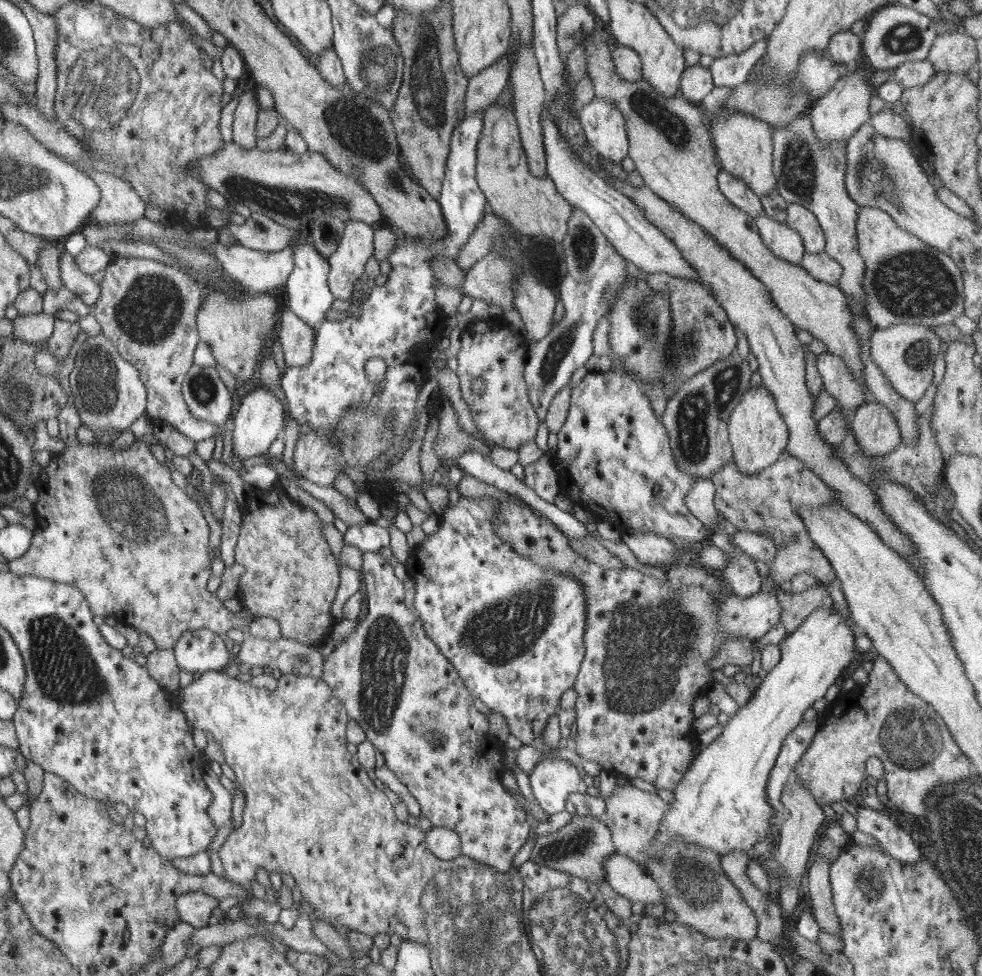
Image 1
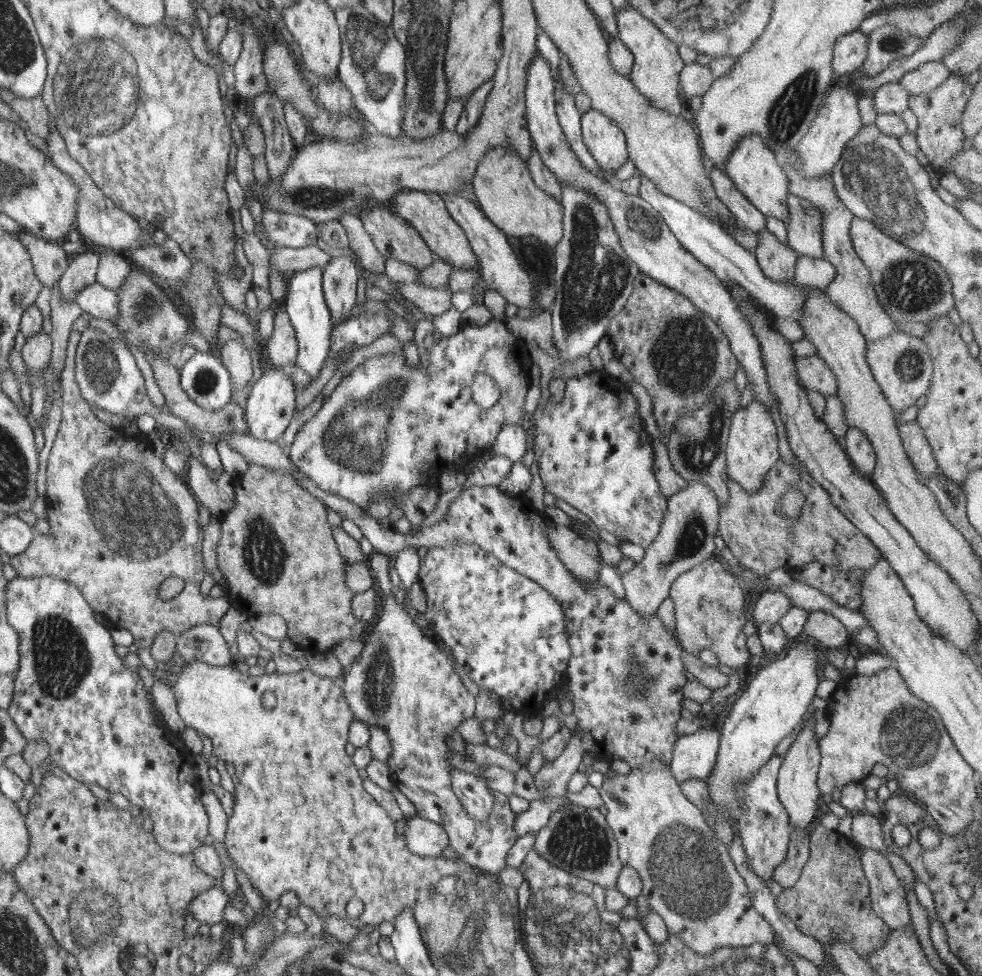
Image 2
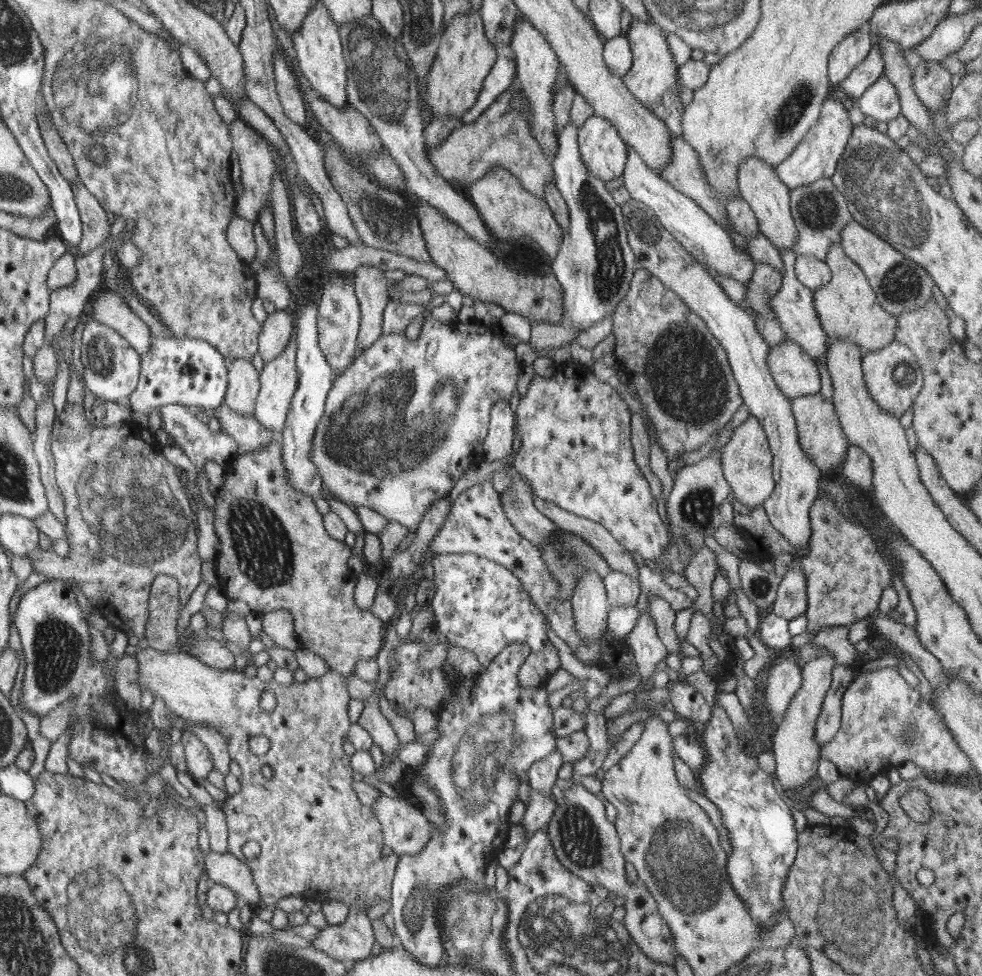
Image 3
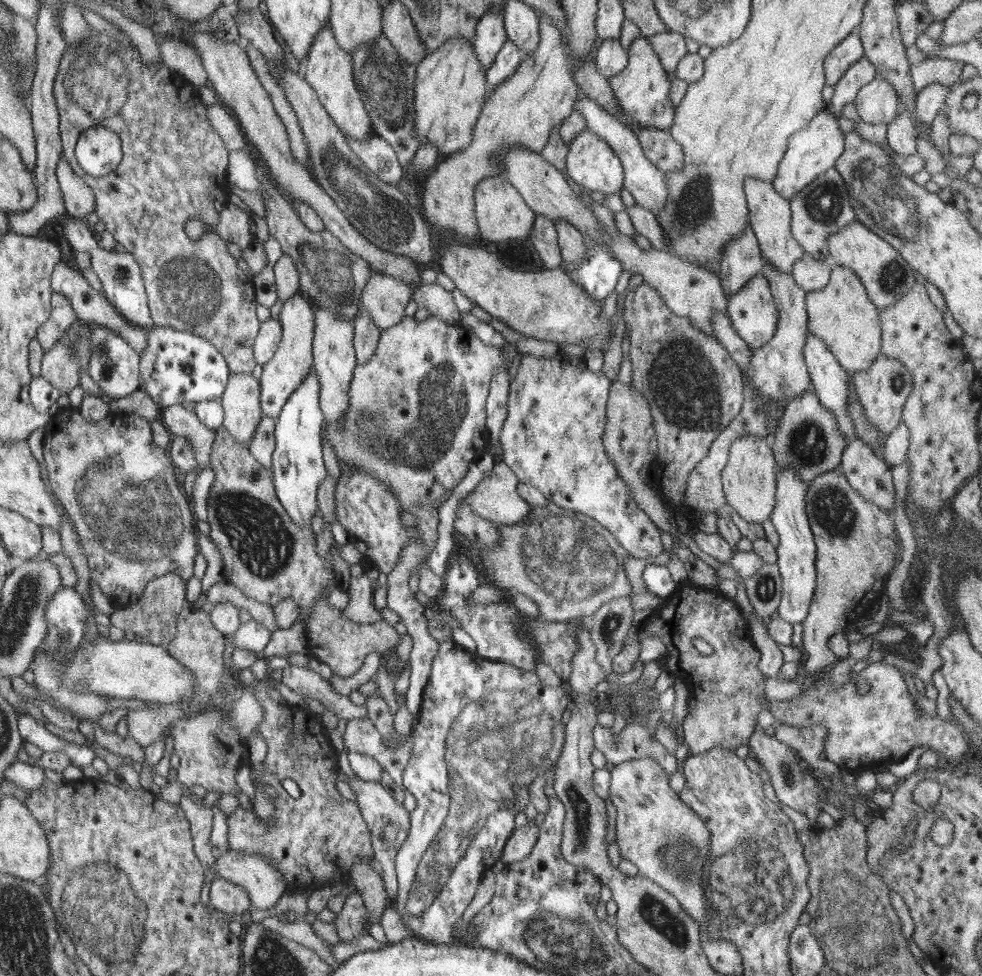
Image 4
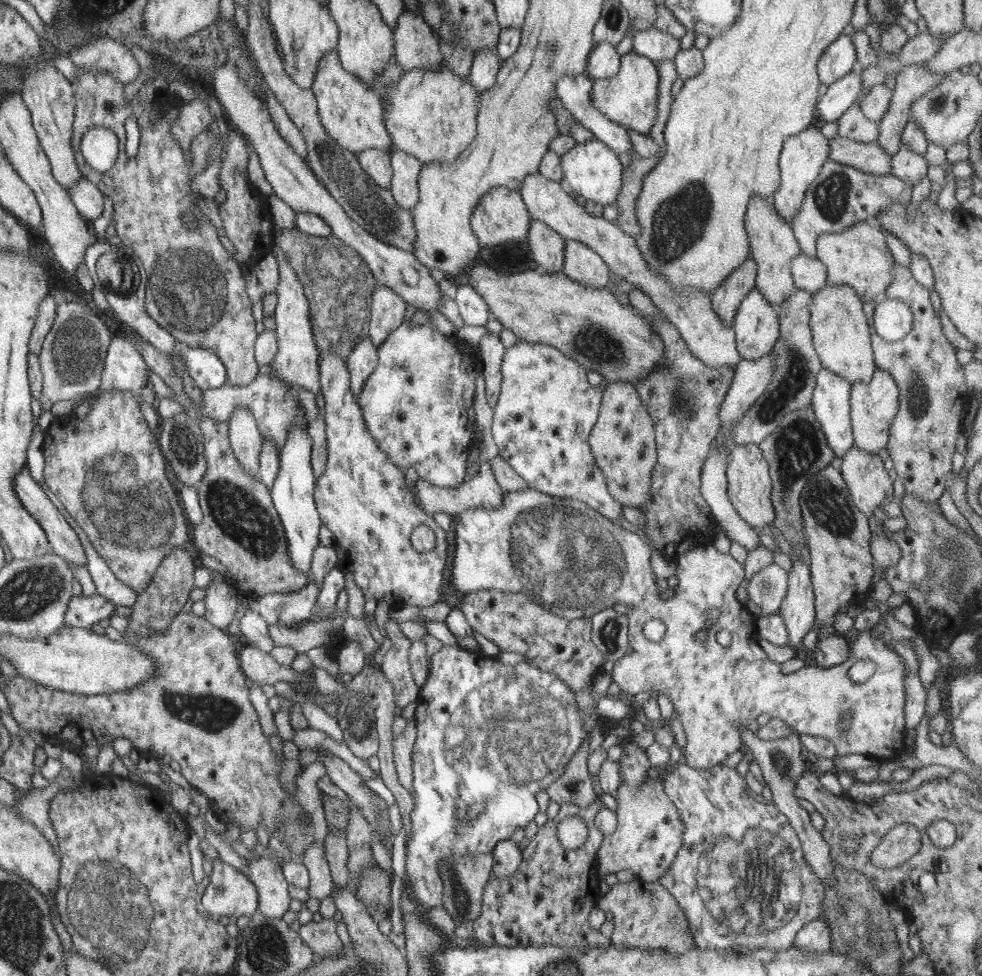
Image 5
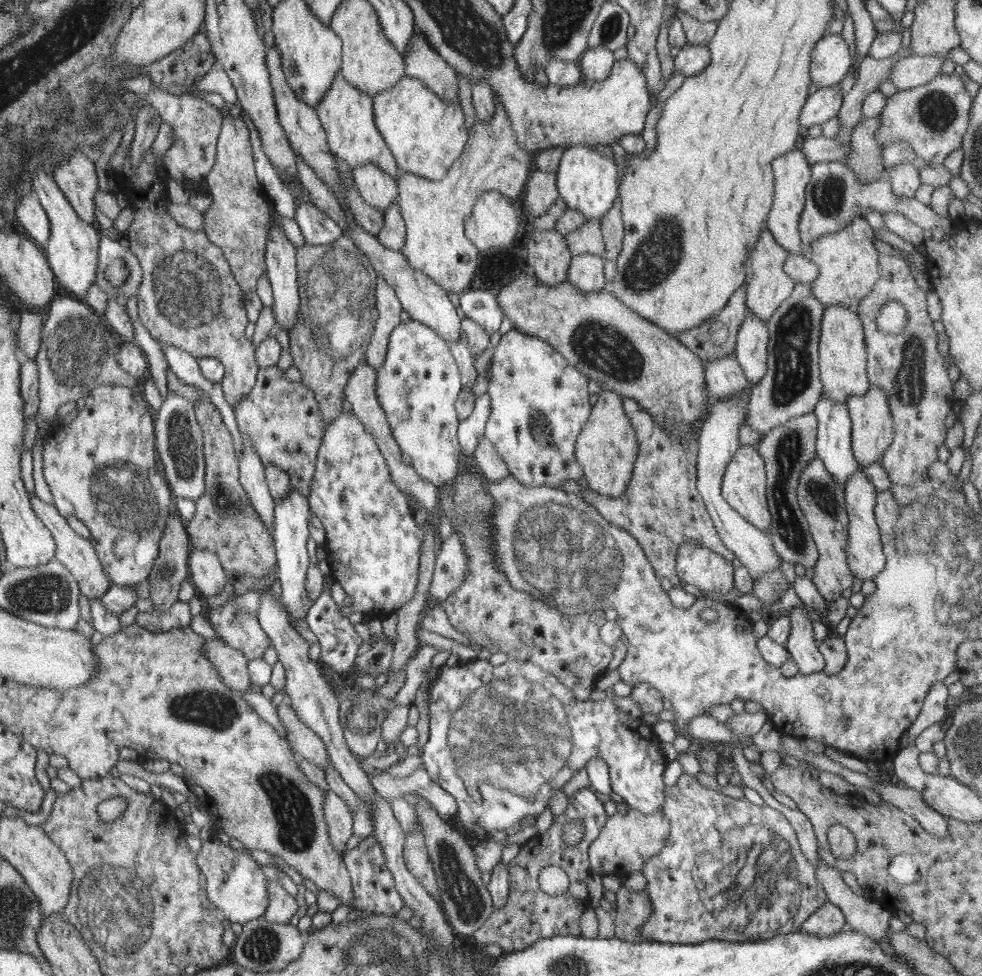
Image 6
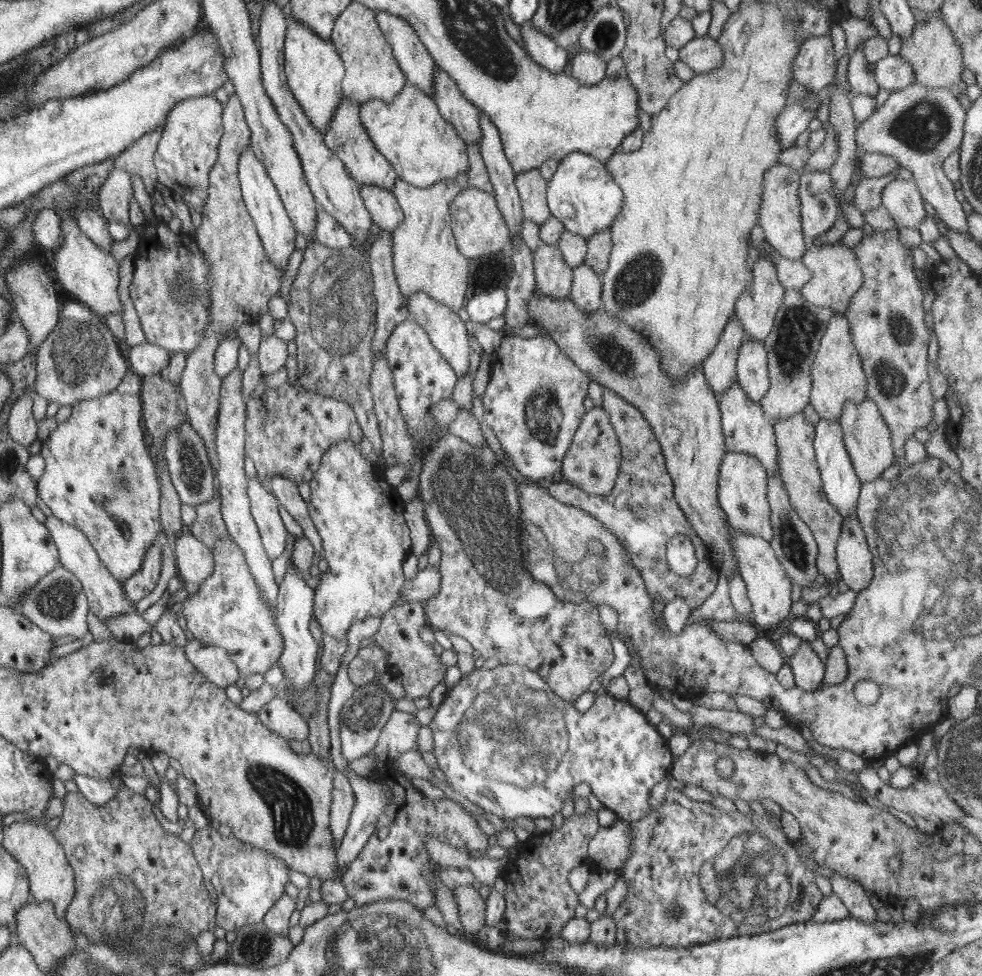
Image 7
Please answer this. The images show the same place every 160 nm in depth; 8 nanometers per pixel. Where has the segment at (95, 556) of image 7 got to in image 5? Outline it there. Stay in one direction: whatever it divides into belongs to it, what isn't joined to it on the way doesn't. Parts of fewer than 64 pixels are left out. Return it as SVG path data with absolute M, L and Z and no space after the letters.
M28 467L15 476L14 489L23 507L43 525L51 551L67 560L69 566L72 562L87 566L87 556L78 536L74 534L72 526L64 520L60 510L52 504L52 500L48 500L46 492L30 476Z

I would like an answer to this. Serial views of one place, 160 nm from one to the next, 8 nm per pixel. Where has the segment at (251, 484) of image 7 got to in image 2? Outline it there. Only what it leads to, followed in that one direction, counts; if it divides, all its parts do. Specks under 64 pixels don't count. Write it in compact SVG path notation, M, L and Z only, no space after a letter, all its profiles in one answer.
M232 338L232 340L224 342L222 350L217 353L221 355L224 365L230 370L236 390L246 388L254 376L252 354L246 348L246 344L242 340L234 340Z

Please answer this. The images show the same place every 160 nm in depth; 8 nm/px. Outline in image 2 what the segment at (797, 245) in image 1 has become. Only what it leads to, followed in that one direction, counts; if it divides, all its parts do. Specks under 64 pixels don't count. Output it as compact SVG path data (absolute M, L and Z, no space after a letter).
M768 229L757 233L759 245L755 250L760 268L773 281L784 282L795 276L795 264L798 254L789 243L782 243Z

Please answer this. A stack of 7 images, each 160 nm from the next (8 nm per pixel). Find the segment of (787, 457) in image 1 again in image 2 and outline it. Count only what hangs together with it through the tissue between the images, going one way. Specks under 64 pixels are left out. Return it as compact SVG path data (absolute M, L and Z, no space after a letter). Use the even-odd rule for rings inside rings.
M780 457L763 481L758 492L749 493L727 476L729 502L724 508L719 503L718 533L739 564L756 574L768 575L778 568L790 571L815 560L823 565L839 566L842 570L855 566L869 569L882 558L872 541L834 506L828 491L807 470L800 472ZM791 484L805 496L797 519L789 519L777 511L781 496Z

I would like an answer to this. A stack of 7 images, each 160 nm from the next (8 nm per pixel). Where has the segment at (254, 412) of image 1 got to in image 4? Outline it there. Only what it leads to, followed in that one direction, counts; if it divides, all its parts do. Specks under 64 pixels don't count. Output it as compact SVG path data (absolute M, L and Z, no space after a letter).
M301 292L283 304L279 315L279 322L283 326L282 343L275 357L263 367L259 381L263 415L276 420L290 396L299 390L311 374L314 366L315 311L314 305Z

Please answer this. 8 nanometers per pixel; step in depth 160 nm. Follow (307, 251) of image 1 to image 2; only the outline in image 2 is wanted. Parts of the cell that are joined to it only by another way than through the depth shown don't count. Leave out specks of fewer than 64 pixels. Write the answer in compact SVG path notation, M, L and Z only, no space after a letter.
M314 267L295 272L288 277L288 292L284 310L294 323L296 337L299 342L299 356L295 363L302 372L310 376L310 384L320 376L320 370L330 354L331 333L333 332L331 310L328 309L326 293L323 291L323 268Z

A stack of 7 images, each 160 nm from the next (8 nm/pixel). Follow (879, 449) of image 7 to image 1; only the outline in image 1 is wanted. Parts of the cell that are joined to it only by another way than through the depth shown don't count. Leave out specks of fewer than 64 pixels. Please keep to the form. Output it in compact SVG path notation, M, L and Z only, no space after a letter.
M896 324L884 329L875 328L870 336L871 355L886 376L886 380L894 390L906 400L916 403L932 384L934 364L937 354L941 351L942 341L930 327L914 324Z

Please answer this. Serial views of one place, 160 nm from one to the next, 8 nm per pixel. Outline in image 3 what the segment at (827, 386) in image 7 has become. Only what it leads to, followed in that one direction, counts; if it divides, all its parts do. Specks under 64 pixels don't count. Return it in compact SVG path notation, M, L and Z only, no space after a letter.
M841 242L834 243L826 255L831 279L812 293L812 302L820 326L828 339L848 340L856 344L863 354L881 350L894 341L896 317L878 304L877 294L870 286L864 271L844 252Z

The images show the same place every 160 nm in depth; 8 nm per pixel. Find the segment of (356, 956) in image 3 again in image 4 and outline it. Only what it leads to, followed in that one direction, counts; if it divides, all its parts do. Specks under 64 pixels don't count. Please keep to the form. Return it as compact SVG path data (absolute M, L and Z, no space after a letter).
M353 891L347 896L335 920L336 934L340 937L341 942L350 942L364 935L366 920L368 920L368 912L361 892Z

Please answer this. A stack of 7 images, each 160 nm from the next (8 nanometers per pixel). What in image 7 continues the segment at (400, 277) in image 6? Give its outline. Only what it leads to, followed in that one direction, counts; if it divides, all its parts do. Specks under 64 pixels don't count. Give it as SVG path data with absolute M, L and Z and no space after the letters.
M416 291L414 295L410 295L406 306L410 319L421 324L427 330L428 337L431 338L431 344L443 354L448 364L455 370L456 376L463 377L468 372L473 374L474 367L470 366L469 361L473 353L469 346L465 323L460 320L459 315L454 310L448 308L448 305L432 300L430 295L422 291Z

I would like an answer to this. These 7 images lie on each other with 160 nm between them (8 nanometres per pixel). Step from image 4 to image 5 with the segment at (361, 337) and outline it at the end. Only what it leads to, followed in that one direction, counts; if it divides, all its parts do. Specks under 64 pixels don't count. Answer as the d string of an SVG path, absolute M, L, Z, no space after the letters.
M368 338L360 343L360 346L354 350L354 354L348 356L346 360L348 376L350 376L350 390L359 404L359 394L364 390L366 380L370 378L377 366L377 348Z

